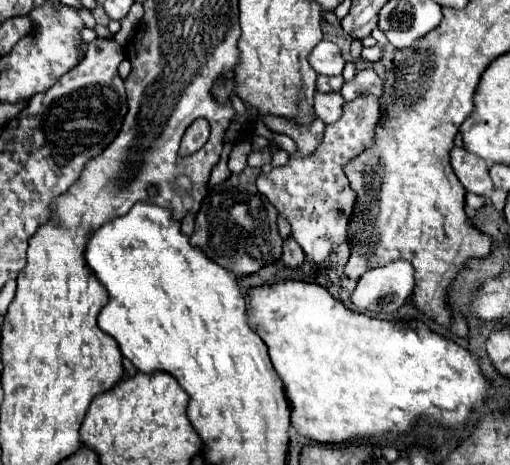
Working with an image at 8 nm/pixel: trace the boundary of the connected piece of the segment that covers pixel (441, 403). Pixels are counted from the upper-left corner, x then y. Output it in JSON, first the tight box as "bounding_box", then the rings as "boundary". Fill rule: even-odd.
{"bounding_box":[248,280,494,444],"boundary":[[[286,280],[252,288],[248,292],[248,318],[270,348],[274,370],[284,382],[292,408],[292,426],[298,434],[322,444],[344,444],[376,436],[398,438],[408,434],[418,420],[462,426],[468,412],[482,406],[494,390],[494,384],[480,370],[476,354],[432,332],[424,322],[390,322],[354,312],[318,284]]]}

